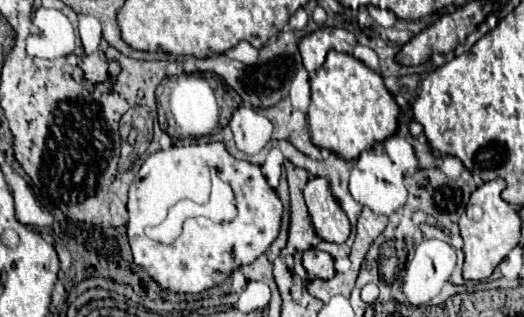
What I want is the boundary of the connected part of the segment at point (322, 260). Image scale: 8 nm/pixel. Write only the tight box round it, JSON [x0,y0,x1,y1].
[303,249,335,279]

